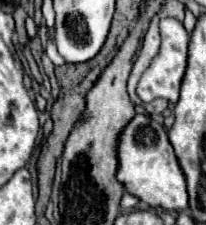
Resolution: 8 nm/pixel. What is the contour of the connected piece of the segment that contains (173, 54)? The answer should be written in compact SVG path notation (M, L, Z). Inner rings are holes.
M164 17L164 19L160 19L160 39L162 39L160 51L152 59L150 67L144 71L144 75L138 83L138 97L144 103L158 99L158 97L164 97L170 103L176 103L178 95L180 95L180 83L182 83L182 75L186 71L186 57L188 57L188 31L184 29L184 25L178 19Z

